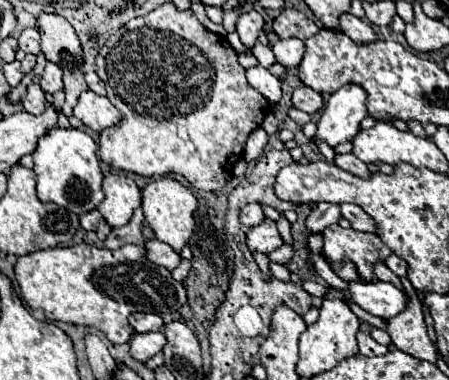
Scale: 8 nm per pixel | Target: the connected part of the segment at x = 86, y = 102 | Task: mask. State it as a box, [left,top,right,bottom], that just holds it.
[74,90,120,132]

